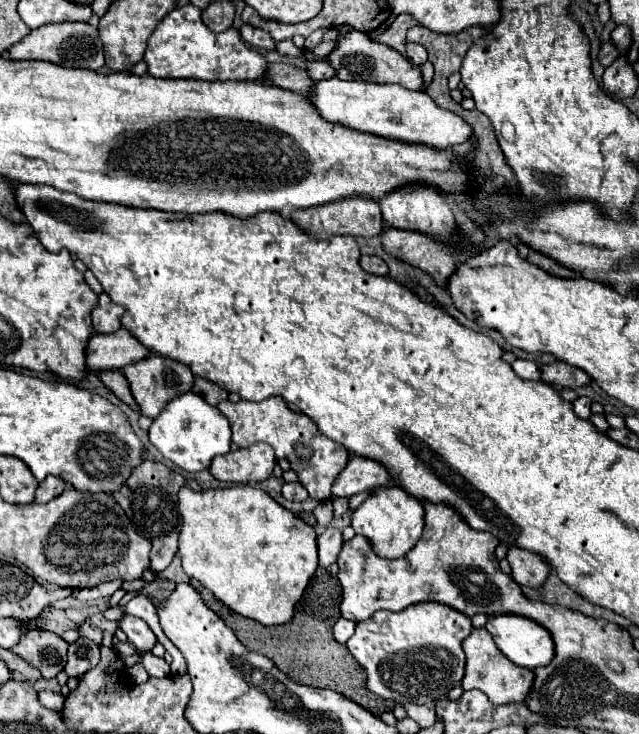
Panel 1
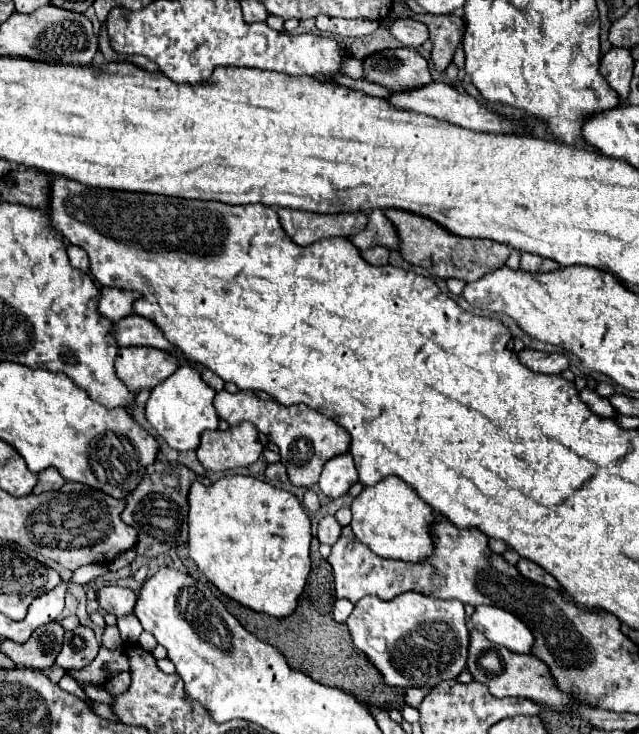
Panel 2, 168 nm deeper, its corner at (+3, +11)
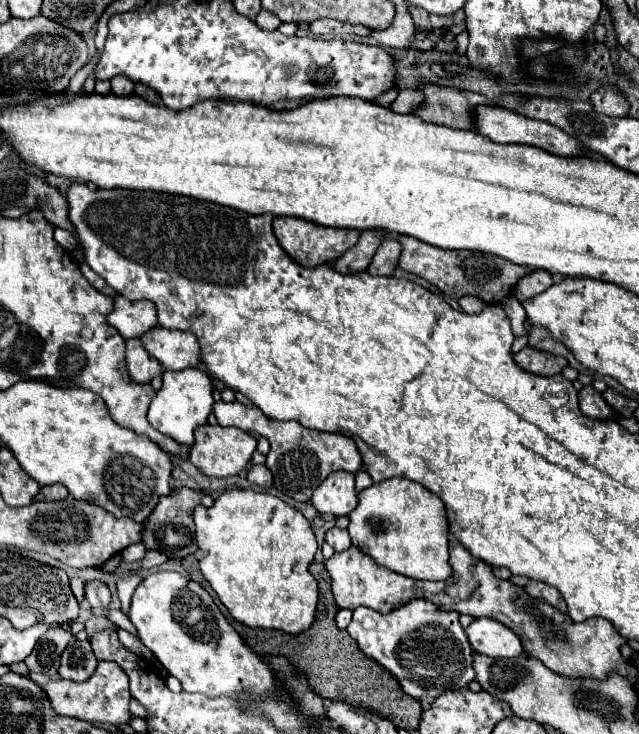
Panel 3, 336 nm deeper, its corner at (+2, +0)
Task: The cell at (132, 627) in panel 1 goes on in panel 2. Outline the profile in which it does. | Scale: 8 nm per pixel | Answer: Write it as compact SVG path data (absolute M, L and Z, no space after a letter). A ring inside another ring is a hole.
M101 587L97 591L99 595L99 605L105 613L115 615L115 617L125 617L135 613L135 601L137 595L131 589L123 587Z

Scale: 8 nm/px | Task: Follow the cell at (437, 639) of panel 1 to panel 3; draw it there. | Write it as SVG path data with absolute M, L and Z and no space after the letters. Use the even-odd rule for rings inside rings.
M412 600L388 614L356 608L346 630L358 642L362 652L392 672L402 690L412 698L436 698L446 692L442 690L444 686L462 688L476 678L472 668L474 652L458 622L458 614L440 610L428 600Z

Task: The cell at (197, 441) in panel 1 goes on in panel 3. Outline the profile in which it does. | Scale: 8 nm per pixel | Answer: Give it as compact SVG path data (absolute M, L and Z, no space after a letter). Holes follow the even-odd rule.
M186 368L186 370L164 370L164 384L150 402L148 420L162 434L174 438L180 444L194 444L194 428L206 424L208 414L212 412L212 380L204 368Z

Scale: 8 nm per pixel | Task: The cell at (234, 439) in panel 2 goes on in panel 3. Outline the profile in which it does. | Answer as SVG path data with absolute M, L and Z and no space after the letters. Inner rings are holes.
M202 424L200 428L196 428L196 436L194 436L194 444L190 448L190 456L188 460L200 468L204 474L208 476L216 476L216 478L224 478L224 476L234 476L240 470L244 470L244 466L250 462L254 450L256 450L256 438L246 434L240 428L224 428L224 426L212 426L212 424Z

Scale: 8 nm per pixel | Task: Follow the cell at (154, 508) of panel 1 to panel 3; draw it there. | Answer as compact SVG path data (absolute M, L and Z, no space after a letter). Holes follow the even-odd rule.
M180 488L180 490L172 492L172 494L168 494L168 496L160 498L158 506L150 514L150 518L144 522L142 540L146 542L146 548L154 548L154 550L166 552L174 560L182 560L188 554L194 554L198 550L198 544L196 544L196 538L194 538L192 512L194 512L194 508L198 504L212 506L214 500L208 494L200 494L200 492L190 490L190 488Z

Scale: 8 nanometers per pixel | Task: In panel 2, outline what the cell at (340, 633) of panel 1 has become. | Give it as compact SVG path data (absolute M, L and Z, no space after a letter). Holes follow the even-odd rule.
M341 599L341 601L337 601L337 603L335 603L333 619L335 619L335 621L339 621L339 623L345 623L345 621L347 621L347 617L351 615L351 611L353 611L353 603L351 603L351 601Z

